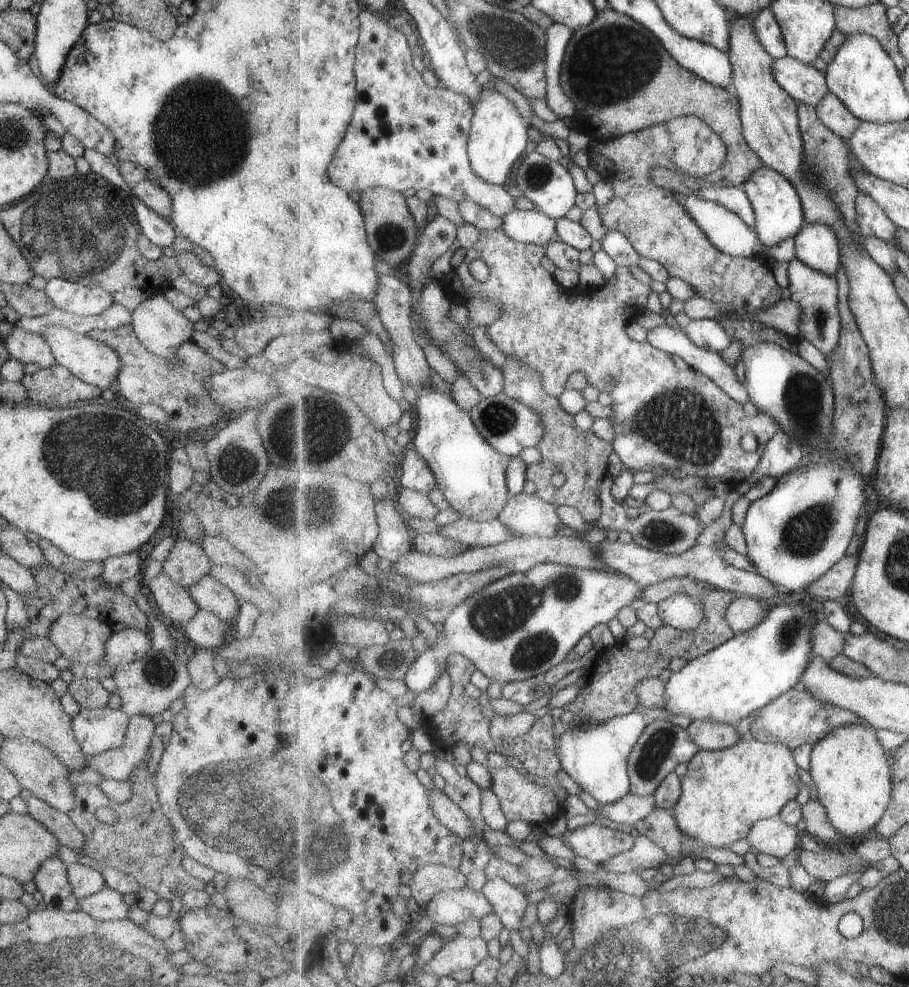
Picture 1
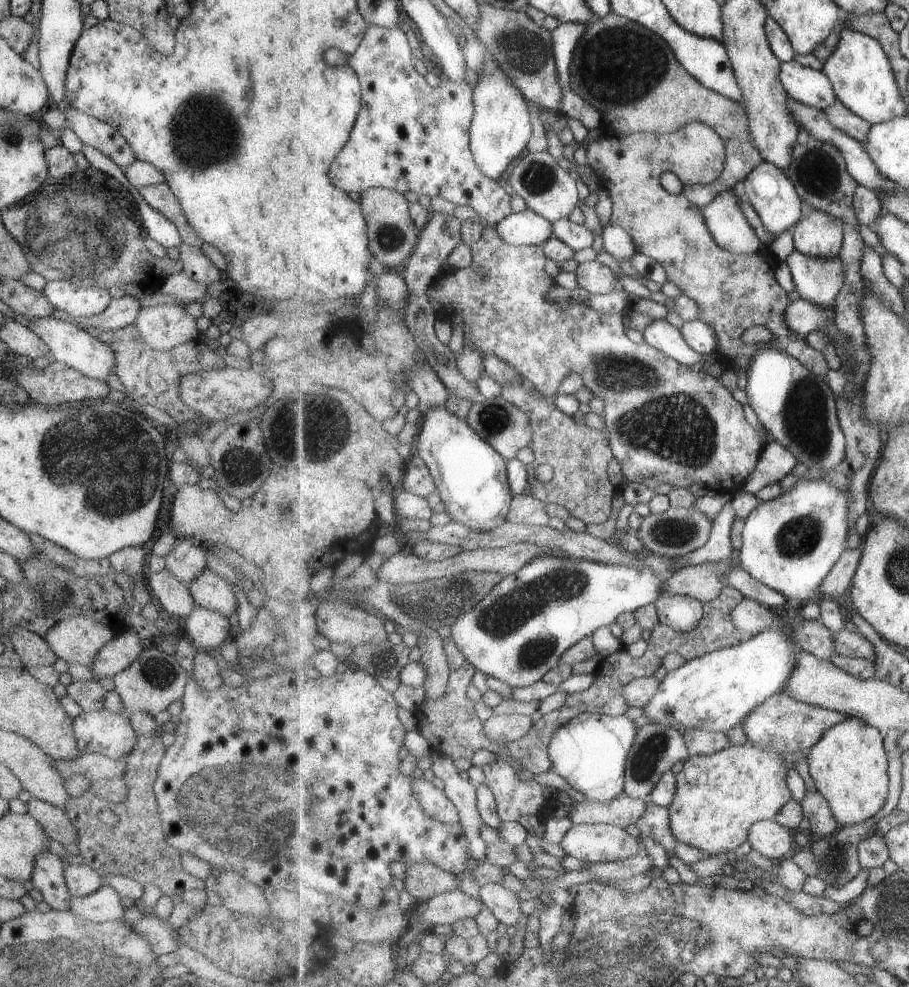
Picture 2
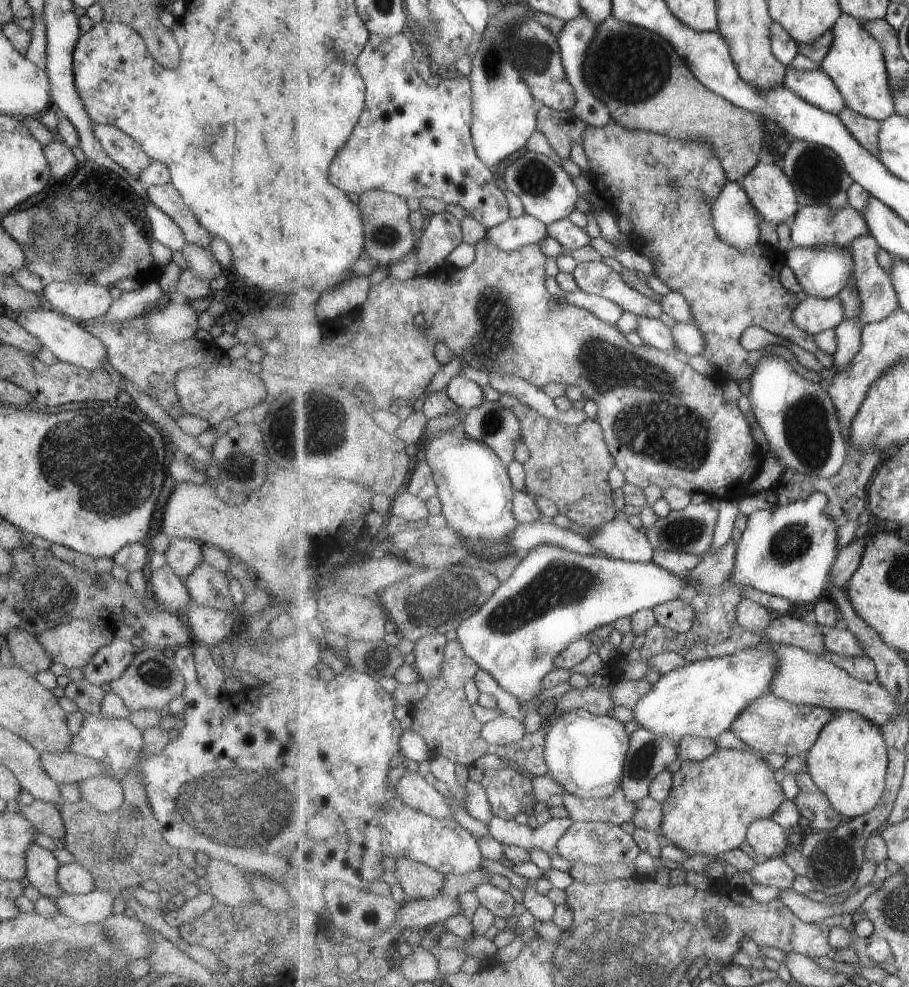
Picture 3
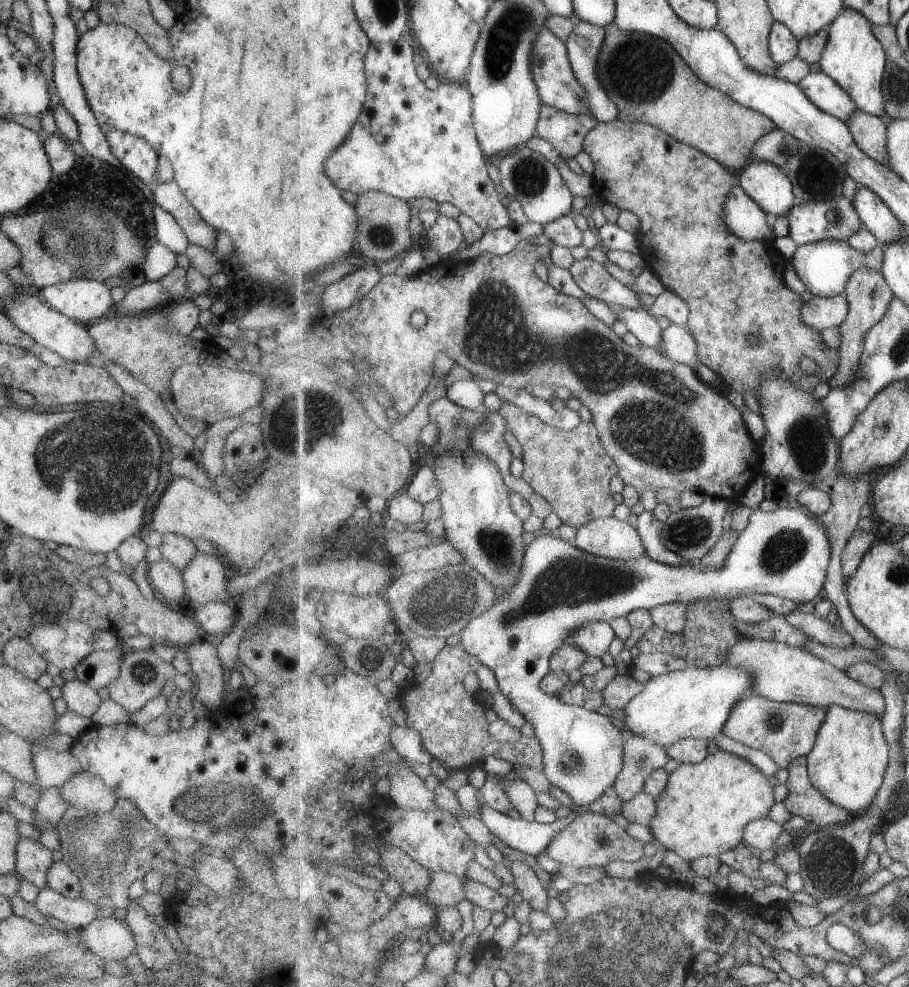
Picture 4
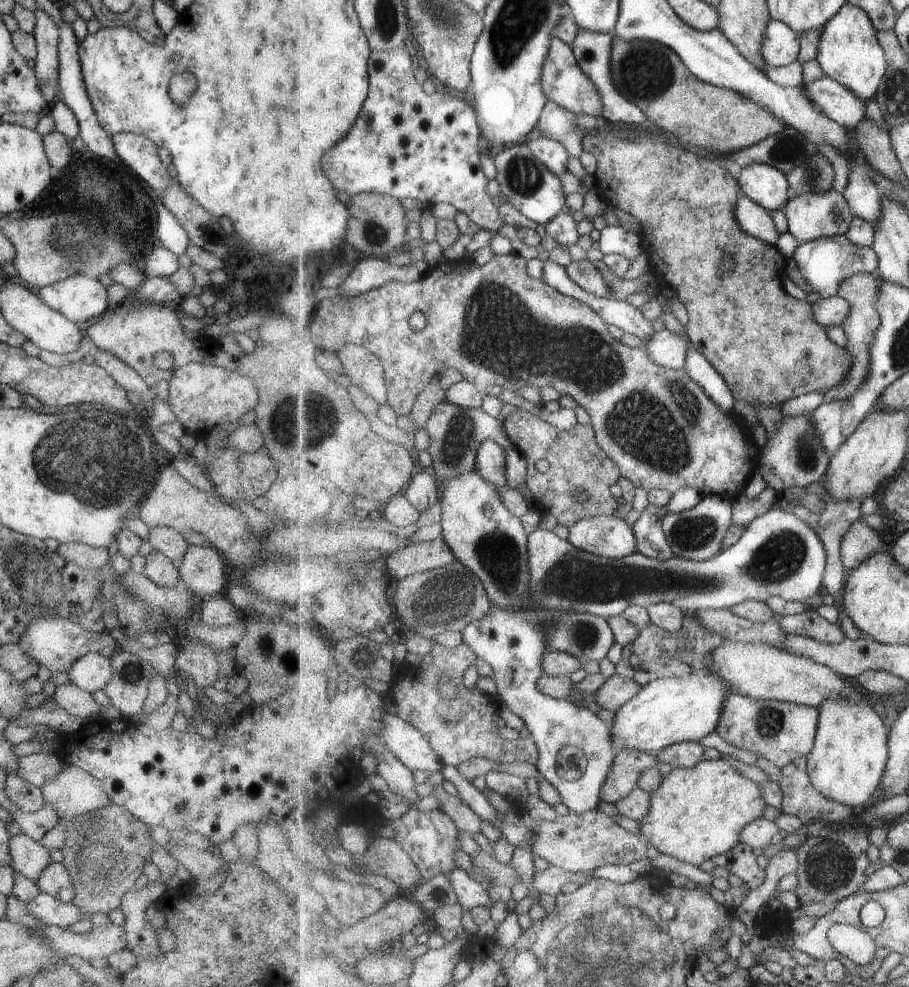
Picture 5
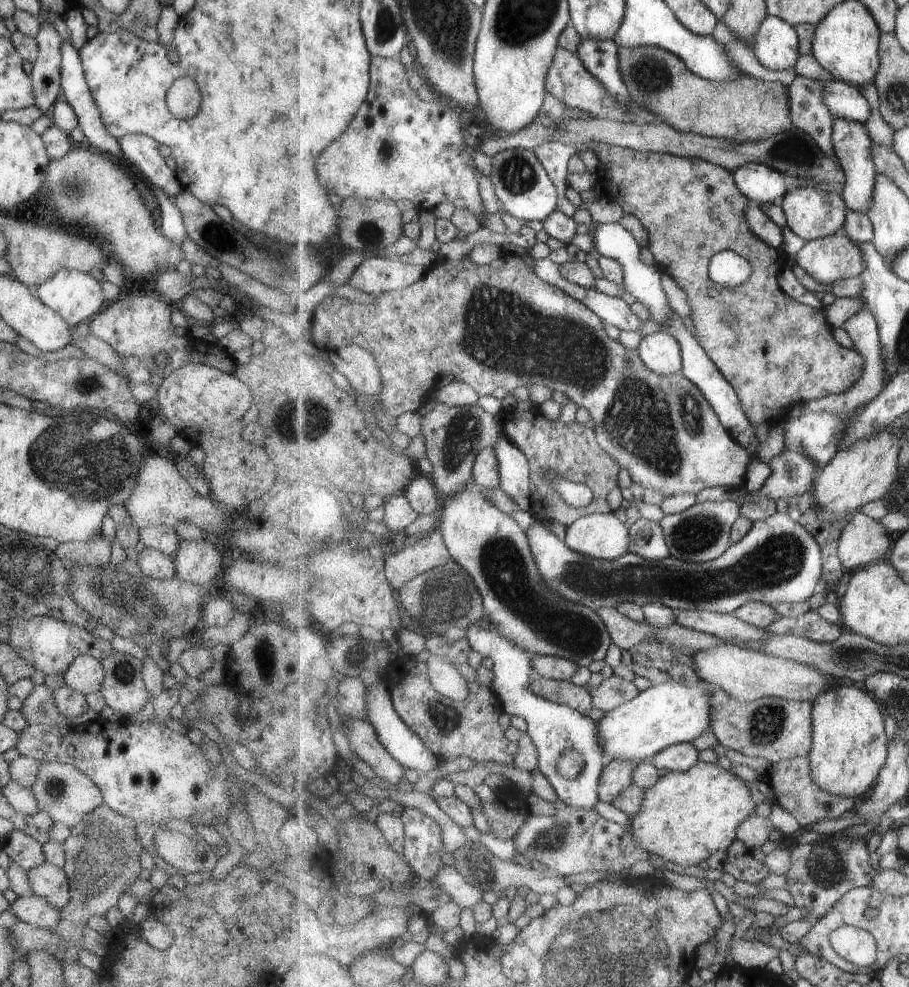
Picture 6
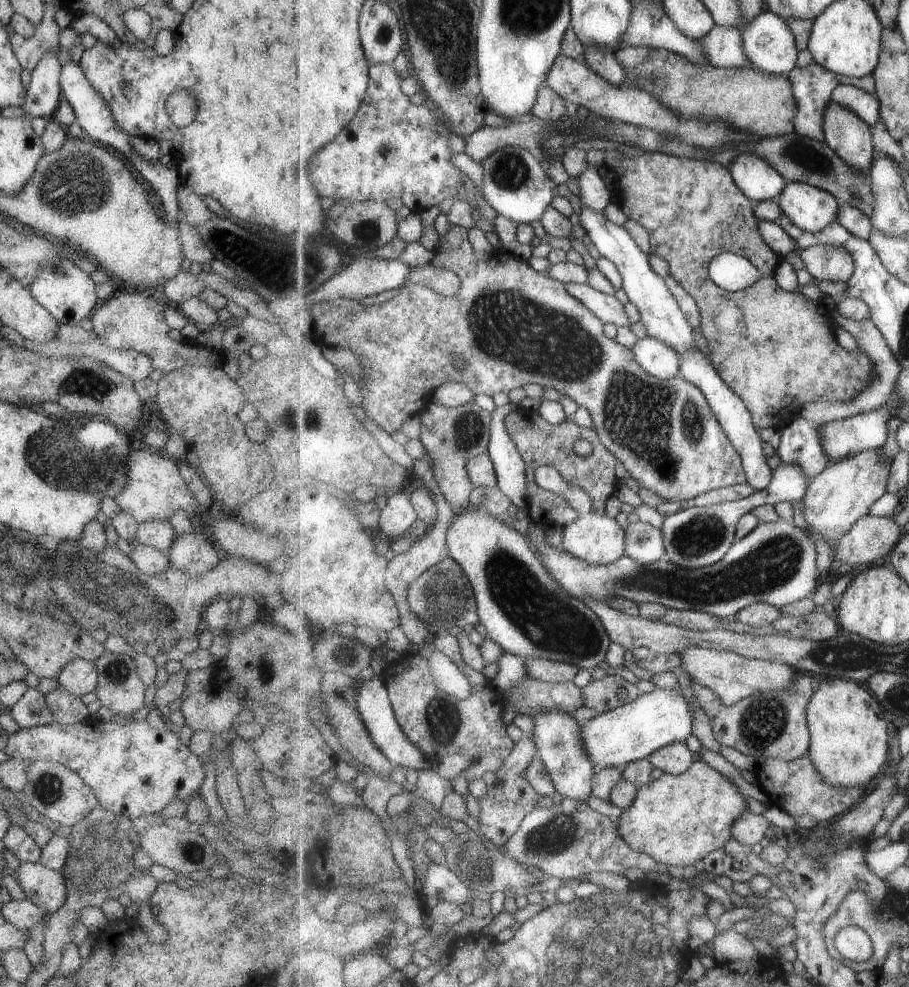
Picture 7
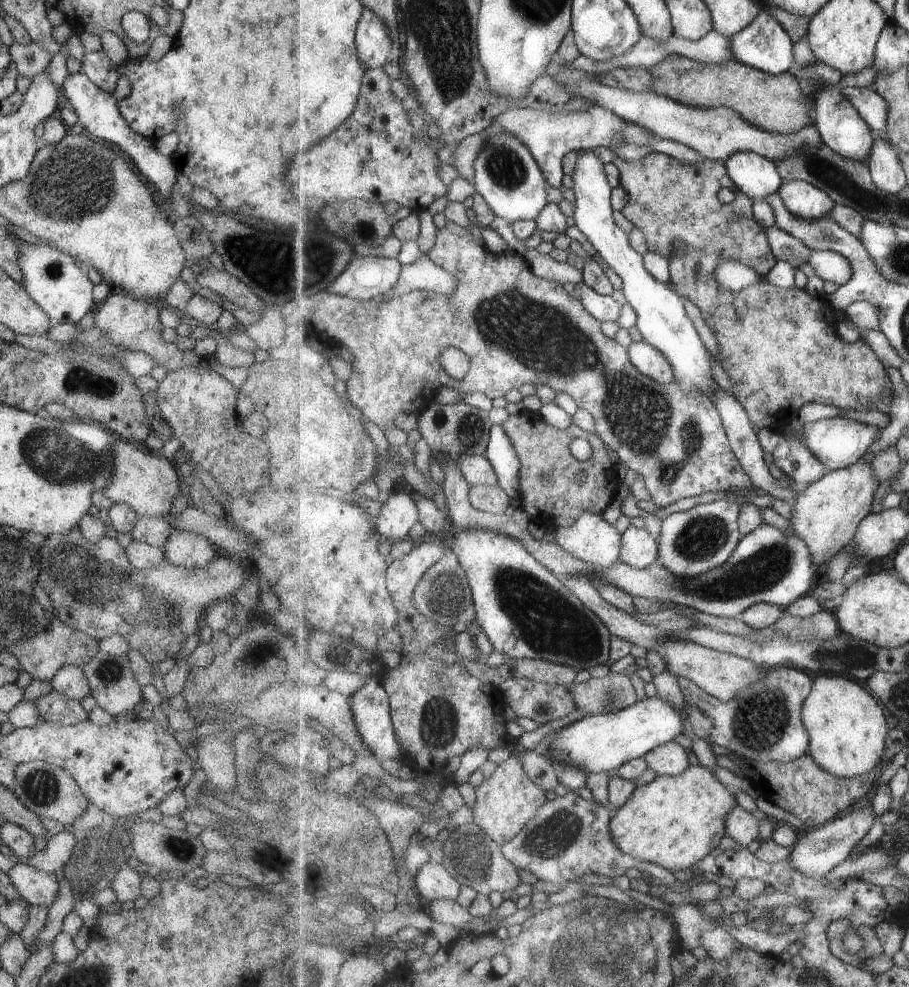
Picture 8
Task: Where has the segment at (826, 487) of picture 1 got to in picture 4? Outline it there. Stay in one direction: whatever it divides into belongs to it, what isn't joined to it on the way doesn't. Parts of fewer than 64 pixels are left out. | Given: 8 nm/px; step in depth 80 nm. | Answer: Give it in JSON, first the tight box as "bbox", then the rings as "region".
{"bbox":[458,475,833,806],"region":[[[764,475],[757,478],[757,480],[751,482],[751,485],[747,488],[745,494],[738,499],[737,502],[741,505],[747,506],[756,512],[753,514],[747,530],[740,534],[736,546],[733,548],[733,552],[731,552],[731,554],[729,554],[729,558],[727,558],[725,568],[721,568],[721,570],[715,570],[715,568],[703,568],[703,570],[701,570],[701,565],[699,563],[690,563],[689,561],[683,562],[683,564],[679,564],[679,566],[671,566],[671,564],[663,564],[650,559],[648,556],[645,558],[639,558],[639,560],[629,561],[622,559],[609,559],[583,551],[582,549],[576,547],[572,542],[567,542],[567,540],[563,540],[563,538],[559,538],[559,536],[543,534],[541,536],[534,537],[532,541],[528,542],[525,550],[525,558],[523,558],[523,568],[521,568],[521,574],[519,574],[517,582],[509,588],[509,592],[503,592],[503,594],[501,594],[501,596],[493,602],[493,606],[491,606],[487,612],[483,612],[480,616],[473,618],[473,620],[471,620],[471,622],[469,622],[469,624],[467,624],[467,626],[459,632],[458,636],[460,637],[462,646],[465,646],[465,649],[471,655],[479,658],[482,665],[491,668],[491,670],[495,672],[495,676],[503,694],[505,694],[505,696],[513,702],[513,706],[515,706],[515,708],[517,708],[517,710],[519,710],[525,716],[525,719],[533,726],[534,737],[539,738],[539,740],[541,740],[541,744],[543,744],[545,762],[544,774],[547,778],[549,778],[549,780],[551,780],[551,783],[555,787],[561,788],[563,791],[567,792],[567,794],[571,794],[571,798],[576,800],[577,806],[592,804],[595,800],[597,800],[597,798],[602,797],[607,790],[613,787],[615,782],[617,782],[619,774],[621,774],[621,770],[623,770],[625,760],[625,740],[621,734],[623,730],[619,730],[619,728],[611,722],[611,718],[609,720],[609,717],[598,714],[598,712],[589,711],[587,708],[581,706],[567,705],[559,700],[559,696],[548,696],[542,688],[543,678],[552,672],[551,660],[555,654],[555,650],[557,650],[557,648],[561,648],[563,644],[566,644],[567,640],[569,640],[569,636],[571,636],[571,634],[573,634],[573,632],[575,632],[581,624],[585,624],[585,622],[597,621],[611,622],[619,617],[627,617],[627,614],[629,614],[629,612],[633,612],[633,610],[651,610],[657,606],[665,605],[667,603],[683,602],[687,605],[692,605],[693,603],[699,603],[700,601],[707,601],[708,599],[715,598],[727,598],[727,600],[735,601],[736,599],[742,597],[752,597],[753,594],[763,594],[776,595],[777,597],[782,597],[783,599],[790,599],[798,605],[801,605],[802,603],[816,602],[821,597],[821,594],[824,593],[824,586],[827,580],[831,558],[833,558],[831,544],[829,536],[827,536],[825,526],[819,522],[819,518],[816,518],[815,515],[810,513],[807,506],[801,505],[800,508],[779,507],[774,512],[763,512],[762,510],[759,510],[759,505],[767,498],[765,492],[766,483],[767,476]]]}

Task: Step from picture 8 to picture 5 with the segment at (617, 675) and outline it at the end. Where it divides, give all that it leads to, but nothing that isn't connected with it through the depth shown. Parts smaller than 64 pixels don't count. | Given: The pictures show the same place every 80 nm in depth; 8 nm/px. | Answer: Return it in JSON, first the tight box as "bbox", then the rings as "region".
{"bbox":[596,675,641,713],"region":[[[613,675],[607,680],[607,683],[596,693],[597,703],[602,709],[616,713],[631,698],[634,698],[641,692],[641,686],[632,678],[623,678],[623,676]]]}

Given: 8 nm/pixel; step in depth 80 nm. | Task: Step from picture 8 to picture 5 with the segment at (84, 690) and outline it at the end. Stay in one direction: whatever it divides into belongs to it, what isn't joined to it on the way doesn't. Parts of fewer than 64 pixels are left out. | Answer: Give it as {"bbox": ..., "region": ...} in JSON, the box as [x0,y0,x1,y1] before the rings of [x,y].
{"bbox":[67,652,113,694],"region":[[[95,652],[81,656],[73,662],[67,673],[69,676],[68,682],[91,694],[94,691],[102,690],[103,686],[111,680],[113,674],[109,659]]]}

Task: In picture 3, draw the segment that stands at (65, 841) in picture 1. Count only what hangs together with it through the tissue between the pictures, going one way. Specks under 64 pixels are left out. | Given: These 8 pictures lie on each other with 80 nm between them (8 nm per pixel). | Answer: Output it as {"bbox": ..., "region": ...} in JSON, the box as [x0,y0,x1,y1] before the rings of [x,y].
{"bbox":[18,799,65,841],"region":[[[35,799],[29,805],[18,804],[18,806],[19,813],[27,822],[31,822],[33,829],[43,833],[52,841],[62,840],[65,826],[59,810],[53,804]]]}

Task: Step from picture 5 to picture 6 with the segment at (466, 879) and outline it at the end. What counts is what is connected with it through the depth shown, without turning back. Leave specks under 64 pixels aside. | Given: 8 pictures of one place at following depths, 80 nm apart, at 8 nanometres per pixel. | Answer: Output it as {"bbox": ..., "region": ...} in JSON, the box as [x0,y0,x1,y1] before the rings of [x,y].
{"bbox":[435,866,483,909],"region":[[[445,866],[435,876],[435,882],[453,896],[453,901],[462,908],[472,909],[483,898],[483,890],[465,880],[465,876],[455,866]]]}

